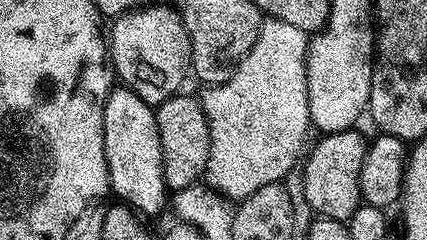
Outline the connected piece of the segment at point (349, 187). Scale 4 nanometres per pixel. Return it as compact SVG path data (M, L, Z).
M360 129L344 130L334 134L321 134L318 142L308 151L304 159L305 171L301 174L301 190L305 193L305 202L314 211L314 215L331 220L339 220L348 223L349 218L362 205L361 193L359 192L359 168L363 168L363 156L367 145L367 138L360 134Z

